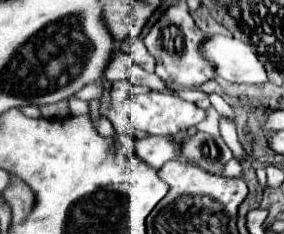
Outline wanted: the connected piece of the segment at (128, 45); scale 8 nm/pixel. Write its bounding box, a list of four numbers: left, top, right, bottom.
[121,39,155,73]

